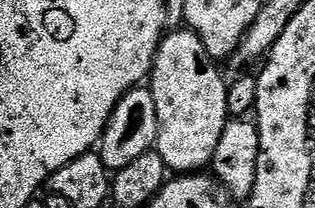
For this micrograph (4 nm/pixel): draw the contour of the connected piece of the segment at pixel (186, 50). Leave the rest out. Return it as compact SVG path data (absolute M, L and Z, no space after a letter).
M172 29L160 40L160 48L156 50L156 60L152 63L152 73L150 76L150 90L154 97L154 109L158 109L158 137L154 150L160 154L162 161L167 165L169 172L172 173L196 173L201 169L207 168L214 157L214 149L218 149L218 141L224 132L224 126L230 122L228 115L228 87L224 84L224 79L220 76L217 60L206 53L206 45L192 31L187 29Z

